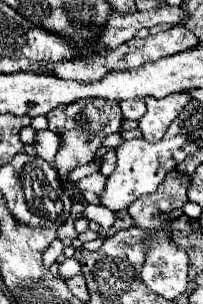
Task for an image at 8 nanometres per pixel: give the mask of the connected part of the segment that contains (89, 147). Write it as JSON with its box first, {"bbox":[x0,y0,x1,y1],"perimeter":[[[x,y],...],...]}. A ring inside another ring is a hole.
{"bbox":[47,98,123,202],"perimeter":[[[85,98],[83,102],[71,102],[71,106],[57,106],[55,110],[51,110],[51,114],[47,114],[49,120],[49,130],[57,132],[61,138],[61,146],[59,152],[55,156],[55,170],[61,178],[61,184],[65,190],[69,190],[69,198],[71,202],[81,202],[81,190],[77,190],[75,184],[67,182],[67,174],[81,164],[87,164],[95,158],[97,148],[103,144],[103,138],[119,132],[121,124],[123,124],[123,114],[117,102],[107,102],[105,98]]]}

